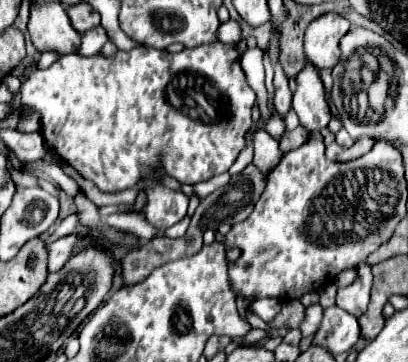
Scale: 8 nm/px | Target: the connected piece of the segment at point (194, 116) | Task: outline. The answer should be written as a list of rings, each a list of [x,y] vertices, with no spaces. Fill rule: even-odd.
[[[212,43],[212,45],[200,45],[196,49],[184,49],[180,53],[168,53],[168,51],[158,51],[152,47],[134,47],[132,51],[118,51],[116,55],[104,59],[100,55],[96,57],[80,57],[80,55],[66,55],[60,57],[50,69],[46,71],[34,71],[28,75],[28,79],[24,81],[22,89],[22,105],[32,107],[38,115],[40,115],[40,123],[42,123],[42,137],[44,143],[48,147],[48,151],[52,151],[54,155],[58,155],[60,159],[64,159],[68,165],[72,165],[74,169],[78,169],[78,173],[84,179],[90,179],[100,191],[104,193],[116,193],[116,191],[124,191],[130,189],[132,185],[136,185],[146,169],[156,169],[168,177],[174,177],[180,183],[198,183],[198,181],[208,181],[220,173],[226,173],[228,167],[236,161],[236,157],[240,155],[240,151],[246,145],[246,133],[252,129],[254,121],[252,121],[252,107],[256,103],[256,93],[250,89],[246,75],[240,67],[240,53],[236,45],[224,45],[224,43]]]

